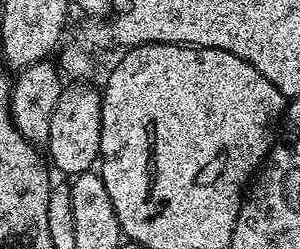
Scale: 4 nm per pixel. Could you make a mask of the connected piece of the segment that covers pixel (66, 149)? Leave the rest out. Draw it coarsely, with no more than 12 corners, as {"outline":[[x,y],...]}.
{"outline":[[68,85],[53,108],[50,165],[83,174],[99,162],[100,91]]}

